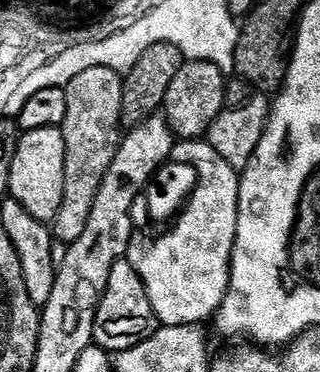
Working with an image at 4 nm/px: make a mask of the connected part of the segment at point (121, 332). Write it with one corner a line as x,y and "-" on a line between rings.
126,257
116,258
111,265
107,287
101,291
99,301
95,307
95,319
91,321
89,333
92,334
94,345
108,352
128,350
144,342
157,328
157,319
153,312
153,304
149,304
149,292
145,292
145,284
141,280
139,271
134,261
127,262

